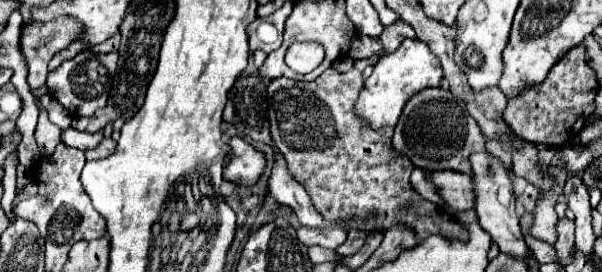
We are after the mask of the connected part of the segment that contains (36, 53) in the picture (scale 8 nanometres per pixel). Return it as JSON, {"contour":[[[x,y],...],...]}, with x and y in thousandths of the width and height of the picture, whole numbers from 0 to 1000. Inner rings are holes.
{"contour":[[[96,70],[96,85],[53,85],[37,107],[37,195],[47,239],[50,327],[63,327],[76,305],[80,232],[96,188],[116,165],[116,129],[130,129],[116,70]]]}

